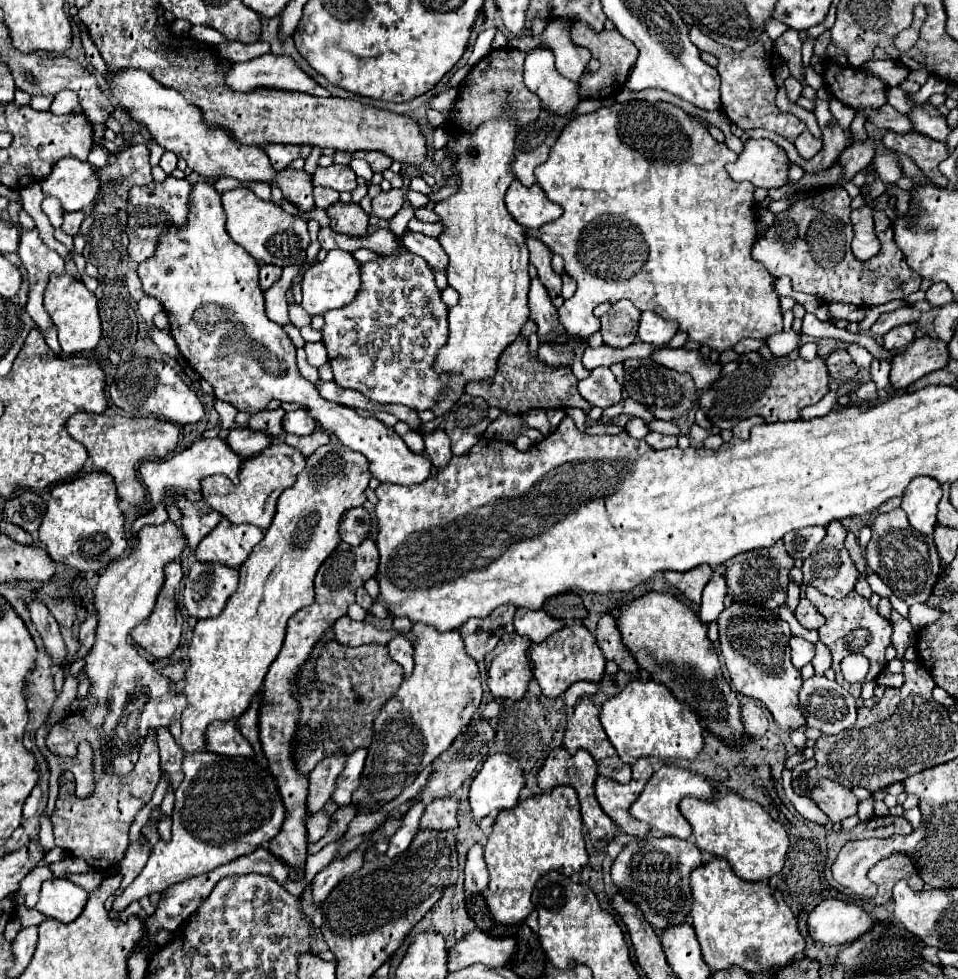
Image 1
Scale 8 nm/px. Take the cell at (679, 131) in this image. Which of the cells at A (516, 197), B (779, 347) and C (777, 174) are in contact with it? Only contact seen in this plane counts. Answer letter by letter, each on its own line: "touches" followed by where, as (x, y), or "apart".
A: touches (550, 200)
B: touches (774, 334)
C: touches (733, 178)

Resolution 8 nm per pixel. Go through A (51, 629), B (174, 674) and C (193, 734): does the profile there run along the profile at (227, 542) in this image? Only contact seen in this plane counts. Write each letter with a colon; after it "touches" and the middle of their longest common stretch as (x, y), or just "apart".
A: apart
B: apart
C: touches (251, 550)

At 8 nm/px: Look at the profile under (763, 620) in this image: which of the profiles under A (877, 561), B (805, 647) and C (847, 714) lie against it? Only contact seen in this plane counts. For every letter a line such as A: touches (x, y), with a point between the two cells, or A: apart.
A: apart
B: touches (790, 655)
C: touches (798, 704)

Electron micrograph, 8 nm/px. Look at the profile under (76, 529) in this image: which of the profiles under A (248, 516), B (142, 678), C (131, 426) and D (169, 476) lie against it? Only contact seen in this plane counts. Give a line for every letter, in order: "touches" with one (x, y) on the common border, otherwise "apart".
A: apart
B: touches (115, 560)
C: touches (113, 481)
D: apart

